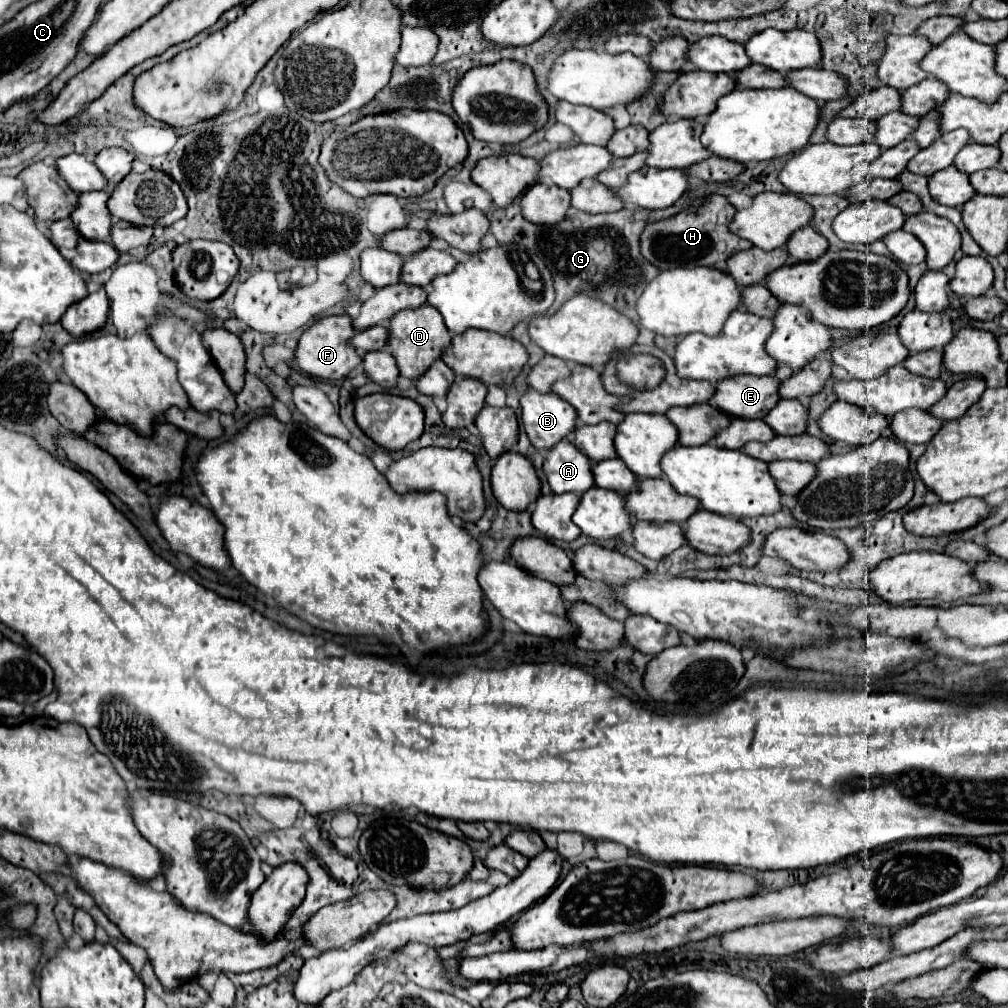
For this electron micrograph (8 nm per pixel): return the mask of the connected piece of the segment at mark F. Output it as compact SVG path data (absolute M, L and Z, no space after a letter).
M347 314L343 316L325 316L315 320L299 338L299 344L295 348L295 364L317 378L329 378L329 380L339 380L345 378L353 368L361 364L361 356L351 350L347 340L355 334L351 326L351 318Z

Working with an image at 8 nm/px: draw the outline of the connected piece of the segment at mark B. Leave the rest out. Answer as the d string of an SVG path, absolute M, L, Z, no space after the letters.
M527 390L519 402L523 410L523 428L537 450L555 446L561 438L569 436L577 424L577 412L573 406L561 400L555 392L541 394L537 390Z

